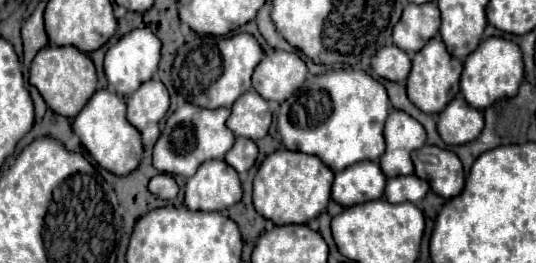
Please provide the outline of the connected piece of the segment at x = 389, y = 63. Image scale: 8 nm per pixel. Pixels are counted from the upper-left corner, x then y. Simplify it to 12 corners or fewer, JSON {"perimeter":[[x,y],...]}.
{"perimeter":[[392,44],[374,54],[372,68],[392,82],[408,78],[412,58]]}

